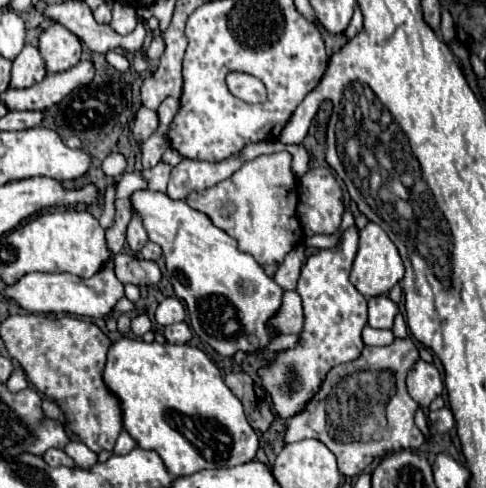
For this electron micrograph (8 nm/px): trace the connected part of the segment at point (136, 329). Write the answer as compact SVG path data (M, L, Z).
M137 314L133 320L131 320L131 332L135 336L143 336L145 332L151 330L151 322L147 318L147 314Z

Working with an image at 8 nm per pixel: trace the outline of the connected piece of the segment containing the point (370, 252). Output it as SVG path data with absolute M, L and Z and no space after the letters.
M367 222L367 226L363 230L359 230L359 250L353 262L353 270L351 270L351 282L353 286L365 296L381 296L387 294L395 284L399 284L403 280L403 262L401 256L395 248L395 244L391 242L391 238L381 230L381 226Z

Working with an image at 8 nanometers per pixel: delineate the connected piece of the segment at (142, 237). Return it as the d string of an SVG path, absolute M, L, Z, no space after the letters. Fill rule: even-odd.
M133 216L133 218L131 218L131 224L129 224L129 228L127 228L127 244L129 244L131 252L137 254L137 252L145 246L147 240L149 240L149 238L147 238L147 234L145 234L145 228L143 228L143 224L141 224L141 218Z

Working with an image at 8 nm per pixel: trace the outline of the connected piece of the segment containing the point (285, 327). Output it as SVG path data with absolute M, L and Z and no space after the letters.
M295 290L283 292L281 308L267 320L269 334L299 334L303 326L301 298Z

